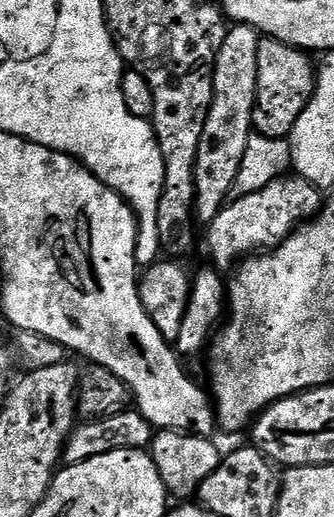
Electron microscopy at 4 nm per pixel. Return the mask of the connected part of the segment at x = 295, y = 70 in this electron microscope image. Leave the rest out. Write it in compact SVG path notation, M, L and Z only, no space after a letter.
M263 38L260 42L260 58L256 58L258 67L258 93L254 107L254 132L270 139L281 140L289 137L296 126L296 118L308 106L314 97L316 83L316 64L310 60L301 48L294 48L279 40Z

